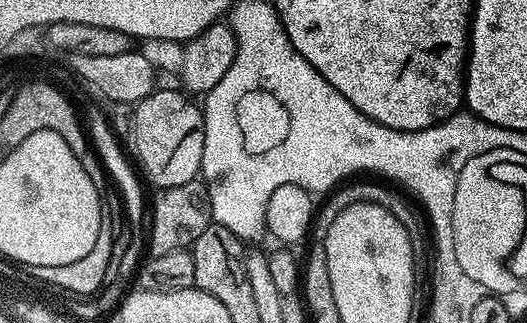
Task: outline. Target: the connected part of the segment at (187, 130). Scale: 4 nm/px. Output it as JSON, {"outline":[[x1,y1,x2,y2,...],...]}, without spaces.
{"outline":[[155,90,147,98,138,100,133,112,133,152,144,179,154,184,154,189,192,184,201,176,205,113,189,100,184,91]]}

